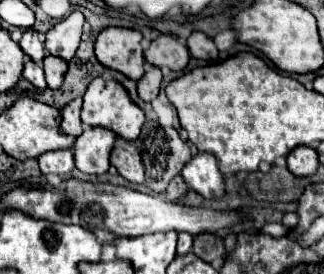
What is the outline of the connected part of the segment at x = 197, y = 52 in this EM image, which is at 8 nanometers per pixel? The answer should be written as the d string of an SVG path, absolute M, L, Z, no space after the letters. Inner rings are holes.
M194 31L188 37L188 51L196 59L204 59L204 61L216 61L218 59L218 49L216 49L214 41L200 31Z

